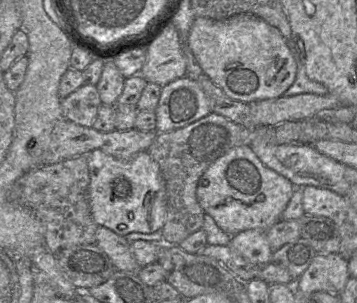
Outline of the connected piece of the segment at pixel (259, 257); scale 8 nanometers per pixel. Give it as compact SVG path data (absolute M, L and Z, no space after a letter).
M249 229L231 237L230 246L251 262L264 266L271 263L273 250L266 238L267 230Z

